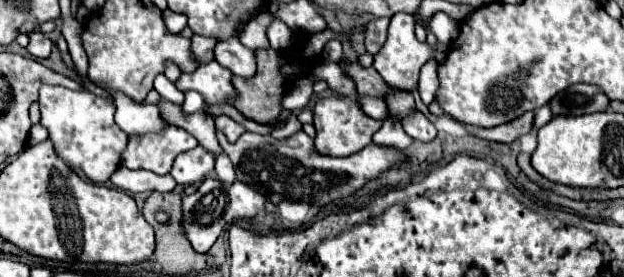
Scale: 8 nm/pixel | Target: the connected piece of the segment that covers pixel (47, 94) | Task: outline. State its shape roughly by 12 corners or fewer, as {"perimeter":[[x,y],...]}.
{"perimeter":[[41,87],[41,125],[57,153],[105,183],[129,139],[115,103]]}

